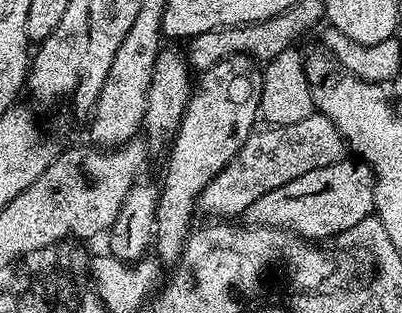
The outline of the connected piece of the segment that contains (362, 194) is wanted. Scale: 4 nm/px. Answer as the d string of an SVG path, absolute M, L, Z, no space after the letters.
M342 160L329 164L328 167L316 168L297 176L287 184L266 192L259 200L246 207L241 215L242 221L248 226L268 226L274 230L287 230L304 240L323 240L341 236L349 228L361 224L361 220L372 217L375 209L375 171L362 160Z

